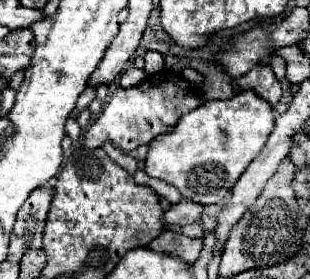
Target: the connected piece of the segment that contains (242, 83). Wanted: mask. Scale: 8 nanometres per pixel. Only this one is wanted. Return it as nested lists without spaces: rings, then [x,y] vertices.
[[[255,65],[247,75],[233,81],[235,93],[245,91],[247,87],[253,89],[259,97],[267,99],[271,105],[277,105],[277,101],[281,99],[281,81],[275,79],[271,67]]]

